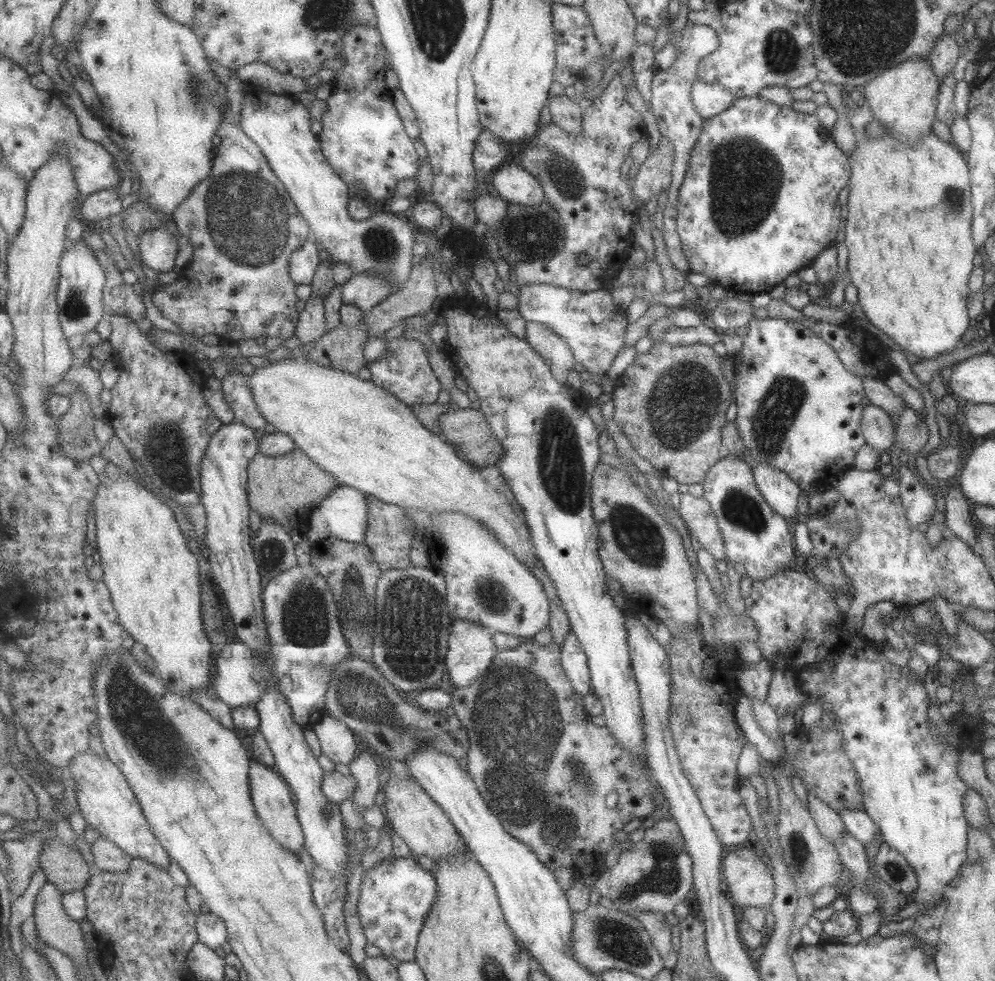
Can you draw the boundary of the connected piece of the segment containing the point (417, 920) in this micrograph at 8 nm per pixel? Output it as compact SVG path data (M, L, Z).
M414 855L406 858L392 856L385 861L380 861L374 870L370 870L366 874L362 900L358 904L369 942L378 946L384 955L393 956L400 962L418 961L421 935L425 930L426 920L430 917L430 912L438 902L438 892L440 892L440 887L438 886L437 874L426 870Z

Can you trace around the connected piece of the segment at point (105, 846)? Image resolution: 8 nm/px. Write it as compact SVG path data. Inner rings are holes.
M100 836L93 844L96 856L96 868L103 872L124 872L132 867L135 857L130 856L119 844Z

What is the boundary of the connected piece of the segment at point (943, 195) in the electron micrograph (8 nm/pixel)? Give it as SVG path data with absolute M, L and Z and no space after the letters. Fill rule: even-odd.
M932 130L928 135L924 135L916 145L906 145L890 134L876 138L870 138L864 134L862 138L857 139L856 147L848 153L847 158L851 167L850 184L848 184L850 186L850 202L848 202L850 212L844 226L846 235L844 244L849 251L847 268L850 278L856 286L858 300L866 313L867 320L898 343L900 350L918 356L921 361L937 358L940 354L963 346L962 336L974 324L968 315L968 296L970 295L968 283L969 276L975 267L973 262L976 256L971 230L973 221L971 172L966 155L951 140L942 141Z

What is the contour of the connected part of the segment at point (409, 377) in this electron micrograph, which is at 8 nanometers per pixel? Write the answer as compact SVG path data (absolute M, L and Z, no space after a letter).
M403 336L387 343L387 352L368 366L372 370L372 379L409 405L438 403L444 384L432 368L426 344L417 339Z

